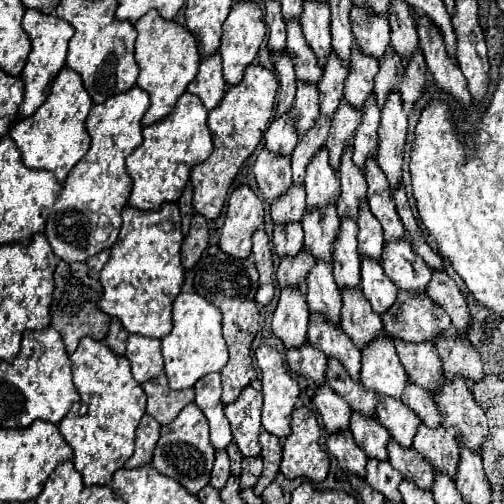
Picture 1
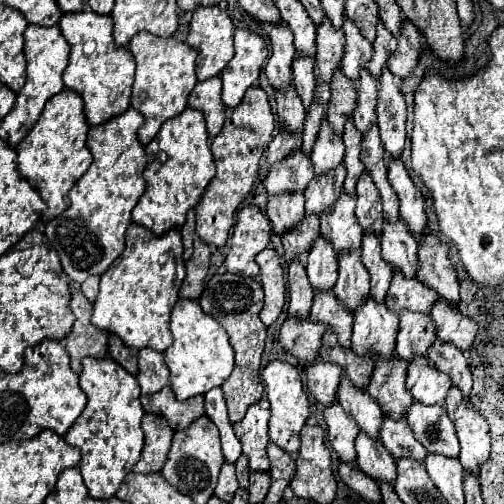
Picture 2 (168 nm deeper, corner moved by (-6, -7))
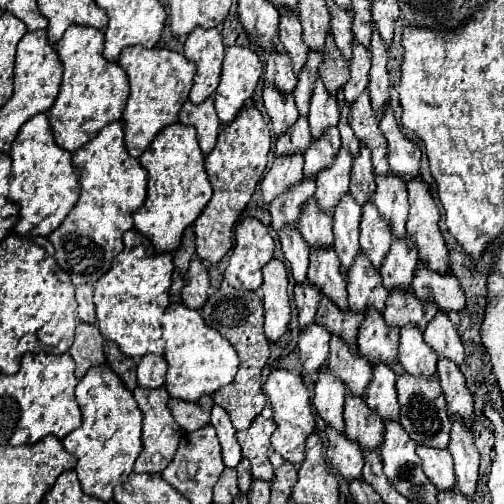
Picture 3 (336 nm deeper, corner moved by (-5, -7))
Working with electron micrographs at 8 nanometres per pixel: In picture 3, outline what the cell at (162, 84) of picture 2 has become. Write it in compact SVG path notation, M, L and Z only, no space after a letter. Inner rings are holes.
M138 45L124 47L118 63L128 73L130 79L130 97L122 115L122 121L126 123L124 141L128 153L138 159L150 147L150 143L154 141L156 133L162 127L178 121L178 111L182 103L188 99L196 67L176 51L158 49L158 47L146 49Z

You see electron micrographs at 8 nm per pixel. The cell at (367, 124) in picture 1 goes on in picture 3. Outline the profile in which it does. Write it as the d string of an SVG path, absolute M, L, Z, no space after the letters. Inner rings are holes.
M354 43L352 53L354 57L350 61L350 81L344 87L348 105L352 105L354 99L364 93L370 83L370 53L360 43Z

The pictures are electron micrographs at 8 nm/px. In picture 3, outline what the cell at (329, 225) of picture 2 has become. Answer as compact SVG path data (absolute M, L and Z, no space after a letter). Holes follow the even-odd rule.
M340 149L336 161L318 173L316 177L316 203L318 207L332 215L332 209L338 205L338 201L348 193L350 185L350 169L352 169L352 157L346 149Z

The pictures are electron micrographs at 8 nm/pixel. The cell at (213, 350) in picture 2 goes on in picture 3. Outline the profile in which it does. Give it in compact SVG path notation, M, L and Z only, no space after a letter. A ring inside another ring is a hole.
M180 301L170 303L162 317L162 329L166 339L164 357L168 361L166 389L172 397L178 397L182 401L198 401L202 395L212 395L216 389L232 383L240 359L234 347L230 347L230 343L226 343L226 339L218 335L218 331L204 323L198 311L188 309Z

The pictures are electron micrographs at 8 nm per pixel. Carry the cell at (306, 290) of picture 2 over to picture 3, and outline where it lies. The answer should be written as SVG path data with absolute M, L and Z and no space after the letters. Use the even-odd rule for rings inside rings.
M286 225L286 227L282 227L282 231L278 235L280 235L284 257L290 263L294 281L298 281L298 283L306 281L306 267L310 263L310 259L308 259L310 247L306 245L302 235L298 233L298 227L296 225Z

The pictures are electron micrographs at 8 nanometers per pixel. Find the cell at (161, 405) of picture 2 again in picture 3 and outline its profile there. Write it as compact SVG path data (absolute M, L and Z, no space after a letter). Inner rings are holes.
M170 397L170 401L168 401L168 407L170 407L170 413L174 415L174 421L184 431L196 431L196 429L204 427L206 423L210 423L212 405L214 405L212 397L202 397L196 403L174 399L174 397Z

